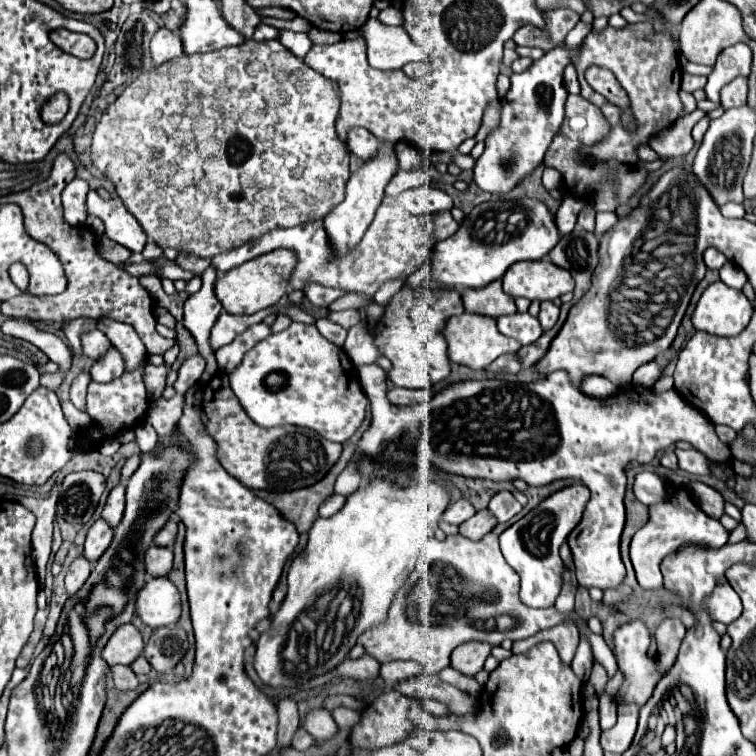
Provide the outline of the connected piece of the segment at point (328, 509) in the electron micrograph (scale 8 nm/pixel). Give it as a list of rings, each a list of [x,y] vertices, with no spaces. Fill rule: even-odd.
[[[333,493],[328,497],[319,508],[319,516],[328,518],[336,514],[344,506],[346,498],[342,495]]]

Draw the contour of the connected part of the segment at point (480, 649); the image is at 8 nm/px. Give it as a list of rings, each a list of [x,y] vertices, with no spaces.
[[[483,642],[463,644],[455,648],[455,652],[451,654],[451,668],[473,678],[483,668],[483,662],[489,656],[491,648],[493,648],[491,644],[483,644]]]

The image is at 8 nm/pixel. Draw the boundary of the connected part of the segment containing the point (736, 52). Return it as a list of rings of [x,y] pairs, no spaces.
[[[735,44],[725,48],[713,66],[713,72],[709,74],[709,82],[705,86],[707,98],[711,102],[721,102],[719,94],[723,86],[727,86],[735,76],[747,78],[751,74],[751,60],[753,54],[747,44]]]

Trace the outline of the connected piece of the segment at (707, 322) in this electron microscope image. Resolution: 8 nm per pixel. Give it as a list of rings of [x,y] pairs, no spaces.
[[[721,280],[707,286],[693,312],[693,326],[717,336],[737,336],[753,316],[753,304],[741,290],[729,288]]]

